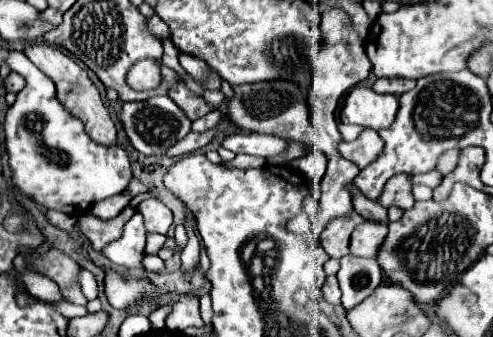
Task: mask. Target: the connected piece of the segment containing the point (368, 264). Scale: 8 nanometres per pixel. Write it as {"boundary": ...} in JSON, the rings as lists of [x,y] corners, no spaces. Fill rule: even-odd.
{"boundary":[[[345,256],[341,258],[341,268],[337,272],[339,286],[343,292],[341,304],[345,310],[363,302],[381,282],[383,272],[373,258],[359,258],[359,256]]]}

